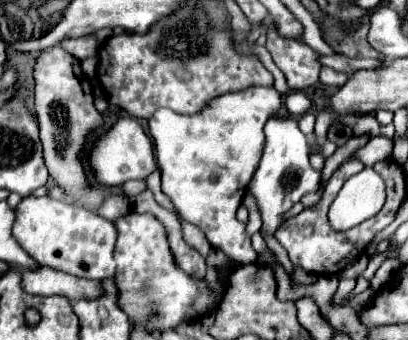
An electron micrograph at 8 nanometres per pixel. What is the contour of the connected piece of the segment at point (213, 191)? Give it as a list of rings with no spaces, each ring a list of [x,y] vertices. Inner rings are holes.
[[[246,88],[242,92],[230,92],[226,96],[218,96],[214,100],[214,108],[206,108],[194,116],[182,116],[168,108],[154,112],[148,120],[150,136],[154,140],[156,164],[162,174],[162,192],[170,198],[176,212],[182,220],[198,226],[212,248],[224,252],[234,266],[254,264],[258,254],[250,244],[250,236],[246,234],[246,224],[238,222],[236,210],[246,194],[248,182],[252,180],[264,150],[264,124],[270,116],[278,112],[282,104],[282,96],[274,88]]]

